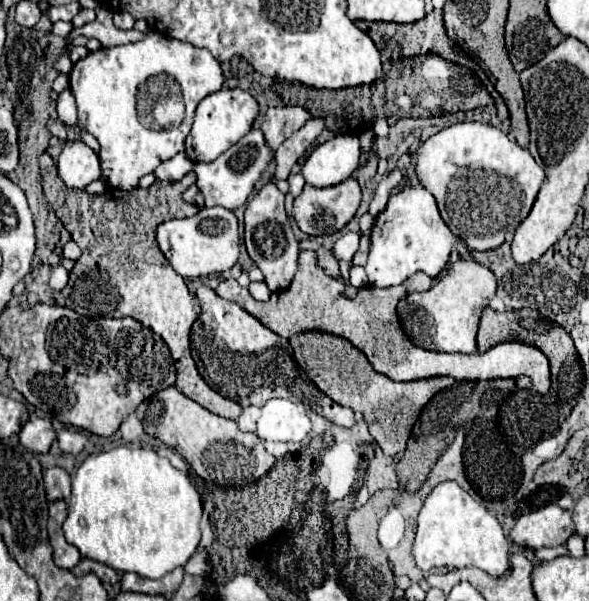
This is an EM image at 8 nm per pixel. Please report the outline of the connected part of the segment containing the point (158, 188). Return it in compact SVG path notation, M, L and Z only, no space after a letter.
M41 154L41 176L43 192L57 212L57 218L69 230L71 238L83 250L75 268L71 270L69 284L61 290L61 304L75 310L77 314L91 318L125 318L131 316L143 326L159 334L171 350L177 370L177 388L191 400L201 404L213 414L223 418L239 418L241 406L233 400L223 398L211 390L195 368L189 352L189 330L201 314L199 302L187 290L185 280L171 268L163 252L155 242L155 226L171 218L185 218L199 212L195 204L187 204L181 194L195 184L195 172L187 174L181 182L155 180L151 188L135 188L131 192L107 190L101 196L89 196L85 190L67 188L57 176L55 160Z

